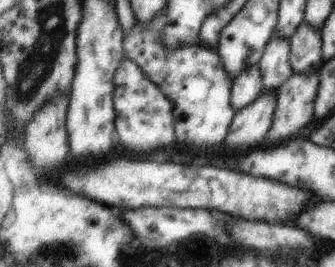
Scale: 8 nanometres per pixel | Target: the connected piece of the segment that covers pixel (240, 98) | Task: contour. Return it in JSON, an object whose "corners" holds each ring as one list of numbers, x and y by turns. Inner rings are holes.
{"corners":[[260,64,243,69,235,78,232,88,232,105,236,111,249,106,264,89,264,78]]}

